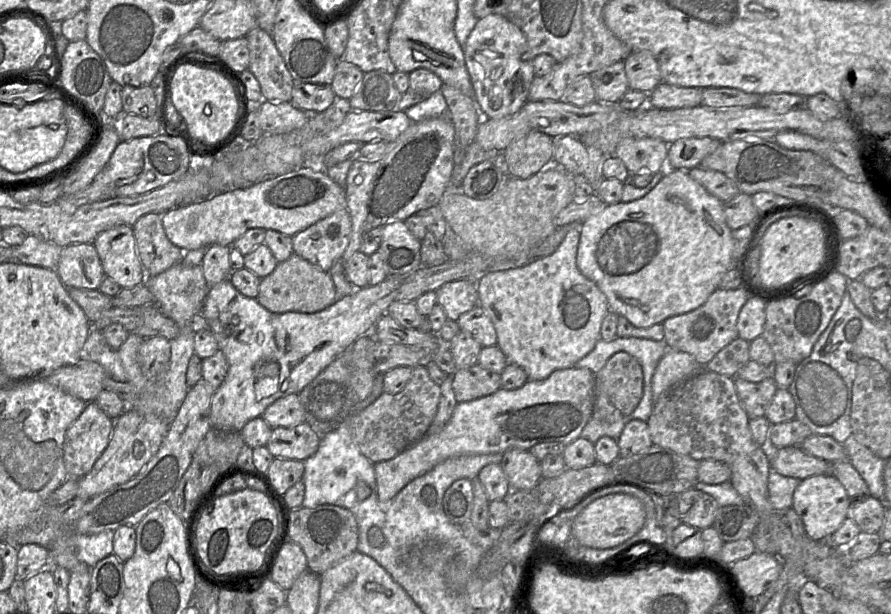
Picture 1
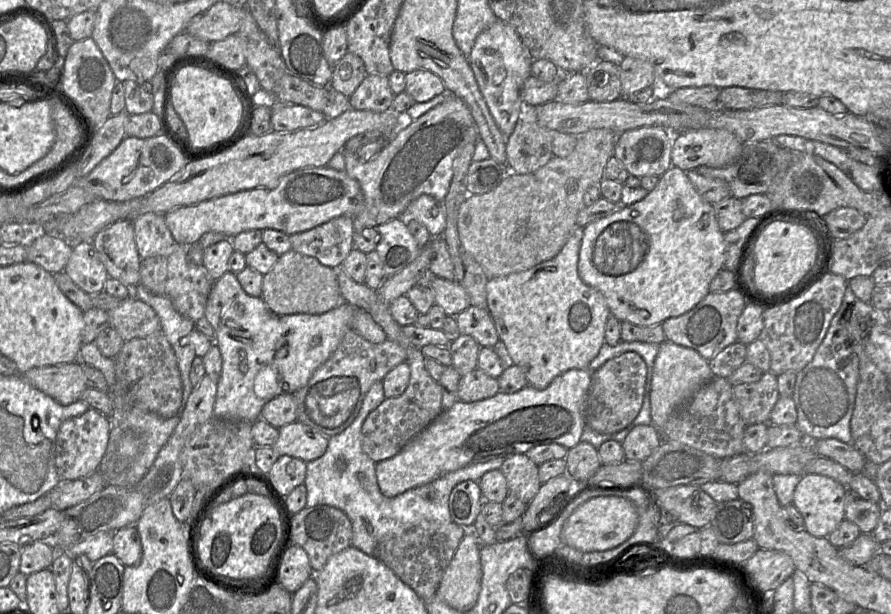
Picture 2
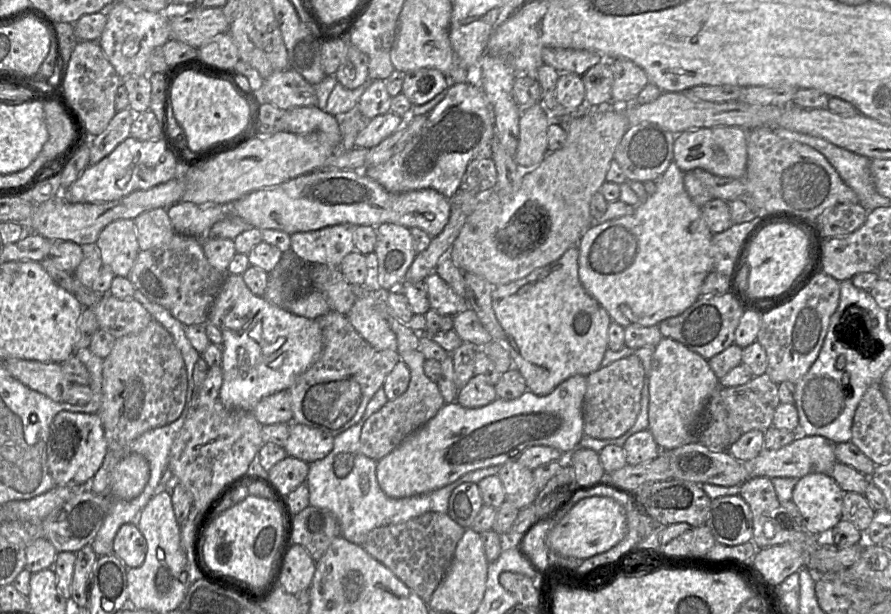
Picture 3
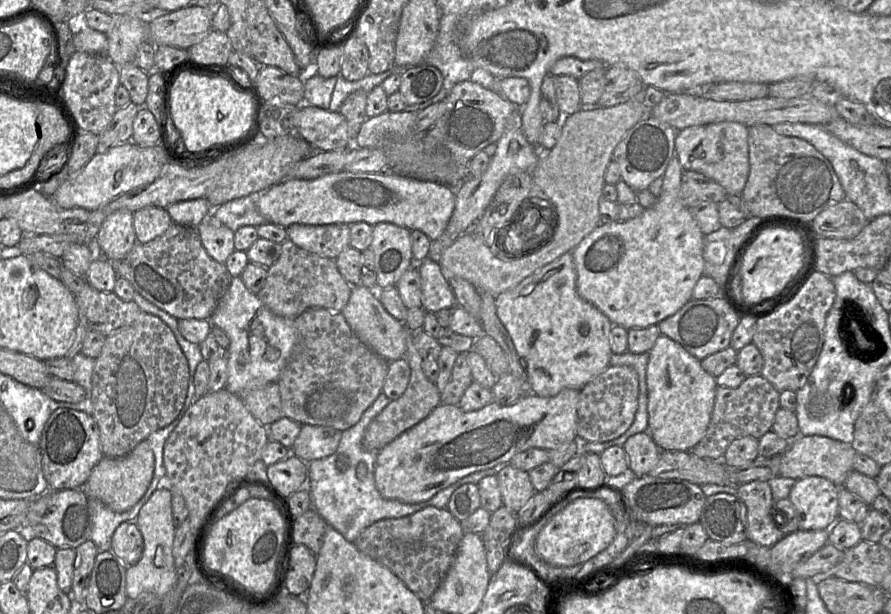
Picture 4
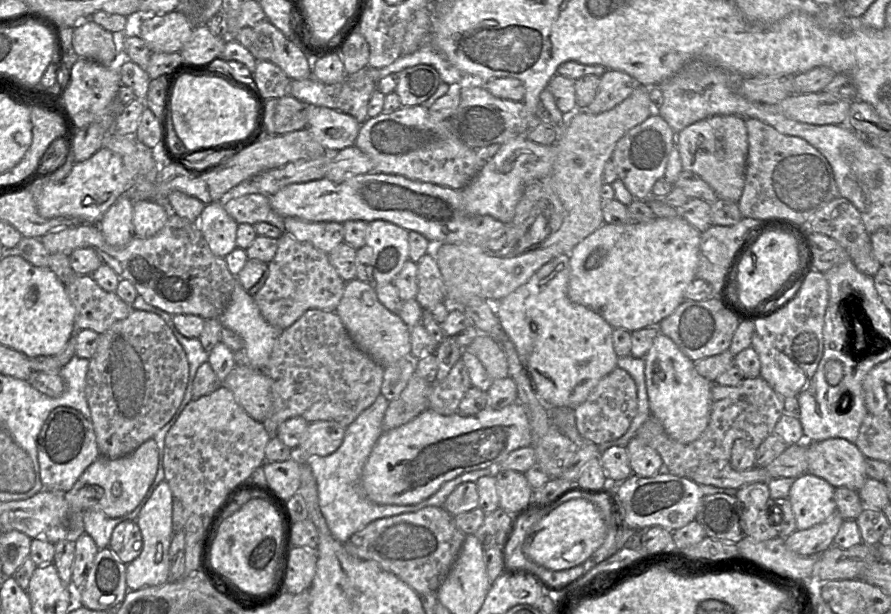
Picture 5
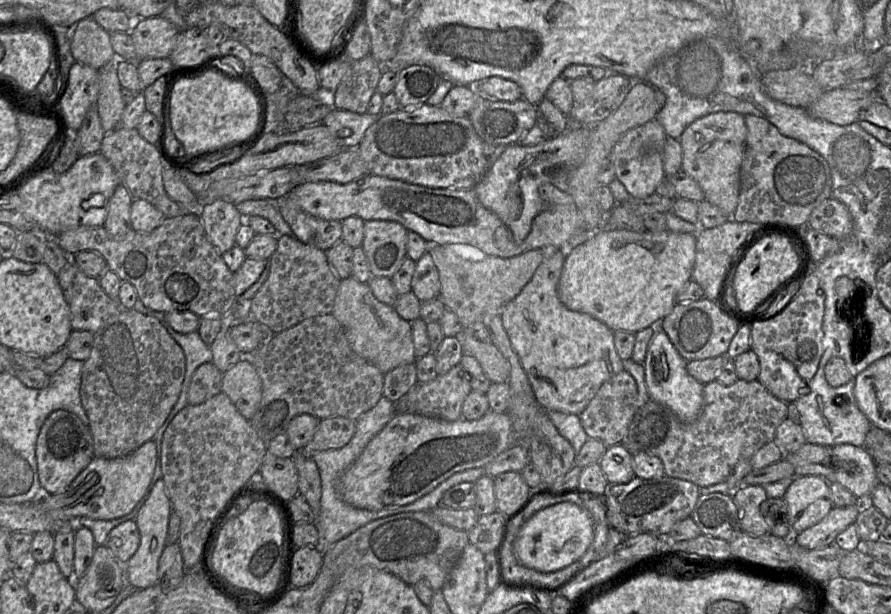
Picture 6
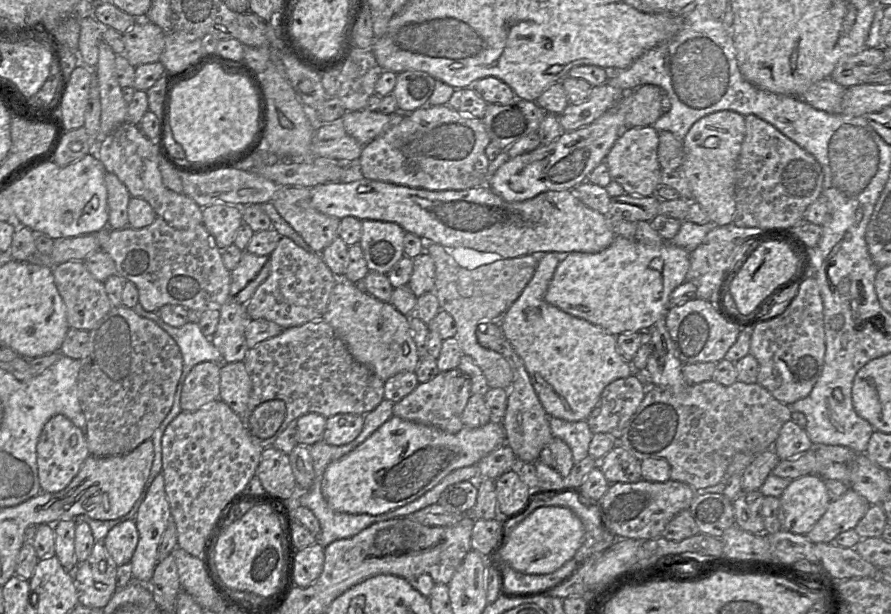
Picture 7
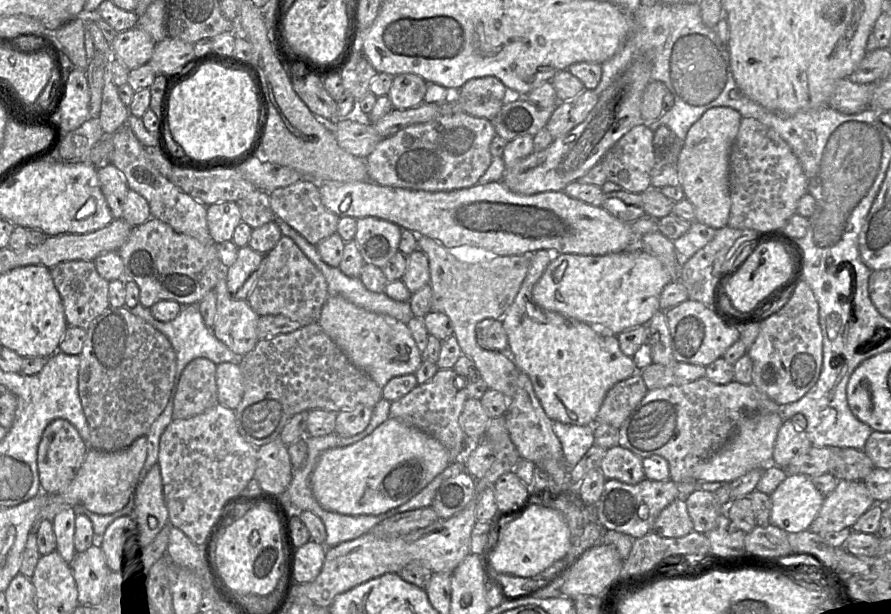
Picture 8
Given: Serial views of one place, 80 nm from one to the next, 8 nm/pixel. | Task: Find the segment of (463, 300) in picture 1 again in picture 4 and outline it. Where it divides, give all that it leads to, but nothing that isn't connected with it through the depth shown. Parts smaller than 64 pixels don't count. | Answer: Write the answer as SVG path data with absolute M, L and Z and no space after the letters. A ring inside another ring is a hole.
M426 258L418 264L421 277L421 302L426 312L436 313L442 309L453 309L456 298L443 276L441 267L436 259Z

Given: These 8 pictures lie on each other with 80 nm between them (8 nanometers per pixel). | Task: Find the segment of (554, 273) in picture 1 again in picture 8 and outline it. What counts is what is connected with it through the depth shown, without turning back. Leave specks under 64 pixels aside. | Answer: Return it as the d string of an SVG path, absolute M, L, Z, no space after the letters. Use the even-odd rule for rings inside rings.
M538 250L529 255L530 267L527 275L514 302L501 318L508 339L507 353L513 359L518 370L529 377L535 395L549 419L566 425L593 426L605 395L612 386L639 372L632 357L624 355L620 350L616 336L604 335L604 331L598 327L544 310L534 302L532 298L534 285L553 257L559 255L560 253L556 250Z

